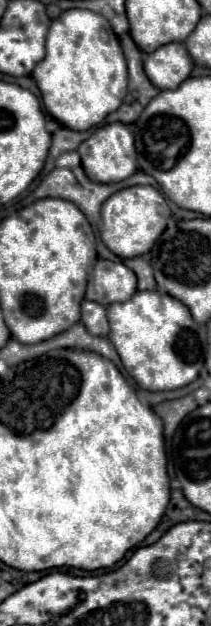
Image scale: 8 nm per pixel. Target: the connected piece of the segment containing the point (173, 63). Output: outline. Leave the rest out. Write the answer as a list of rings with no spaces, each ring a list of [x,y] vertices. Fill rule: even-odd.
[[[172,42],[158,48],[158,52],[148,54],[144,60],[144,72],[160,90],[178,88],[178,84],[190,76],[192,60],[182,42]]]

